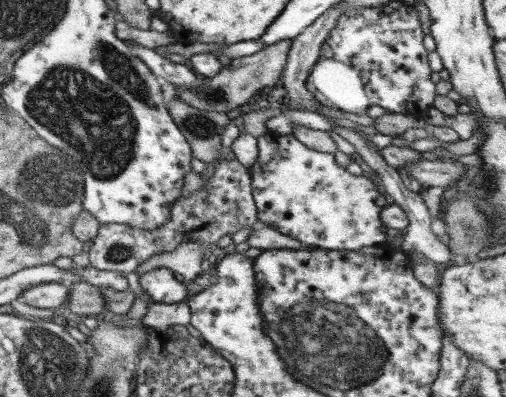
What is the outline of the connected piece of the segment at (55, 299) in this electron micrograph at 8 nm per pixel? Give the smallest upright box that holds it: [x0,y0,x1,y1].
[20,282,69,309]

